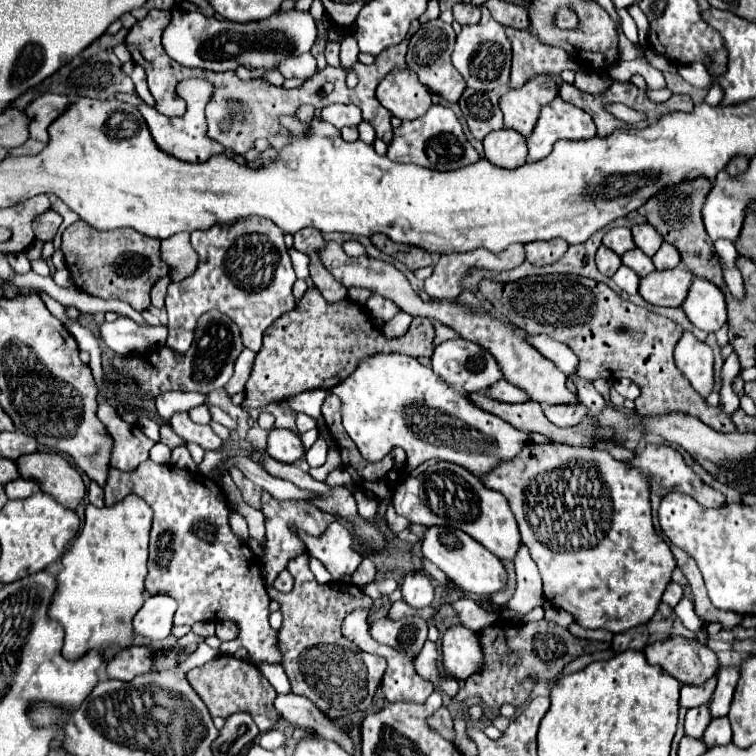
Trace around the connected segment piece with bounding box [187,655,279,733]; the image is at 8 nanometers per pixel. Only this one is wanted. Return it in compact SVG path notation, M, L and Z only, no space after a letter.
M219 655L217 659L191 669L187 673L187 681L195 689L195 693L203 699L203 703L207 705L207 709L213 717L227 717L235 711L245 711L253 717L253 721L257 723L261 733L269 731L275 725L275 721L279 719L279 713L273 709L273 699L277 695L275 689L259 673L259 669L249 661L239 661L235 657Z

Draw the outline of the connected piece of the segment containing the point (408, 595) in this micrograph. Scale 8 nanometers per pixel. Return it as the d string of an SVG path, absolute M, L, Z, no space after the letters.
M409 573L403 579L401 595L409 607L415 607L415 609L427 607L427 605L431 605L433 595L435 595L433 583L425 573Z

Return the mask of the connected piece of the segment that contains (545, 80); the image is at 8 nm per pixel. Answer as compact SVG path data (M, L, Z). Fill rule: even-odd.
M551 75L533 77L519 91L507 91L499 101L505 117L505 127L529 137L537 123L541 107L551 103L557 95L559 89Z

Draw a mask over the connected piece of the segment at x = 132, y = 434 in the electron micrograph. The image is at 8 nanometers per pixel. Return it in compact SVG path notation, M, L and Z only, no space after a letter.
M109 403L99 405L97 417L113 437L111 467L117 467L121 471L133 471L139 463L149 459L149 451L155 441L151 441L137 425L125 423Z

